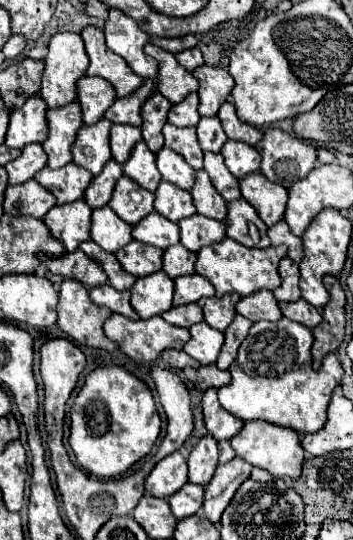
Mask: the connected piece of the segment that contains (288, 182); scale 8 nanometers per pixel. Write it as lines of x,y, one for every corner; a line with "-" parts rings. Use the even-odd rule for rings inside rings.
278,127
268,129
256,149
262,155
260,171
286,189
304,179
316,165
316,149

